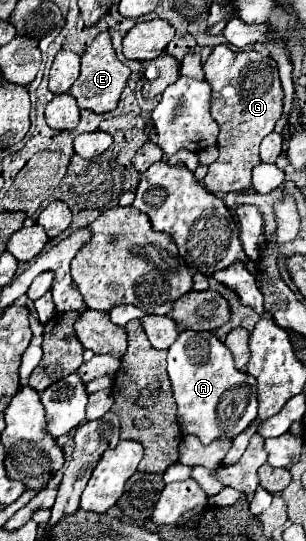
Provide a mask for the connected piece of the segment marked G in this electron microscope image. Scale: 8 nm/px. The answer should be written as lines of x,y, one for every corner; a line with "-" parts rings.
227,44
213,48
203,64
205,80
211,84
211,116
219,124
219,158
209,166
203,180
209,192
241,192
251,184
251,168
261,162
259,144
273,130
283,110
283,88
277,62
255,50
235,52

